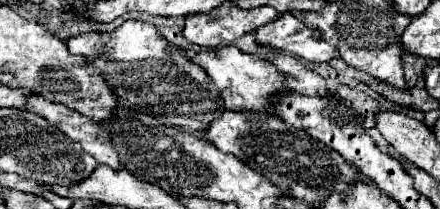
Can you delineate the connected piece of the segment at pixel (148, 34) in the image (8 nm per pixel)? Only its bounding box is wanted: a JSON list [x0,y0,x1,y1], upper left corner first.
[66,20,170,62]

